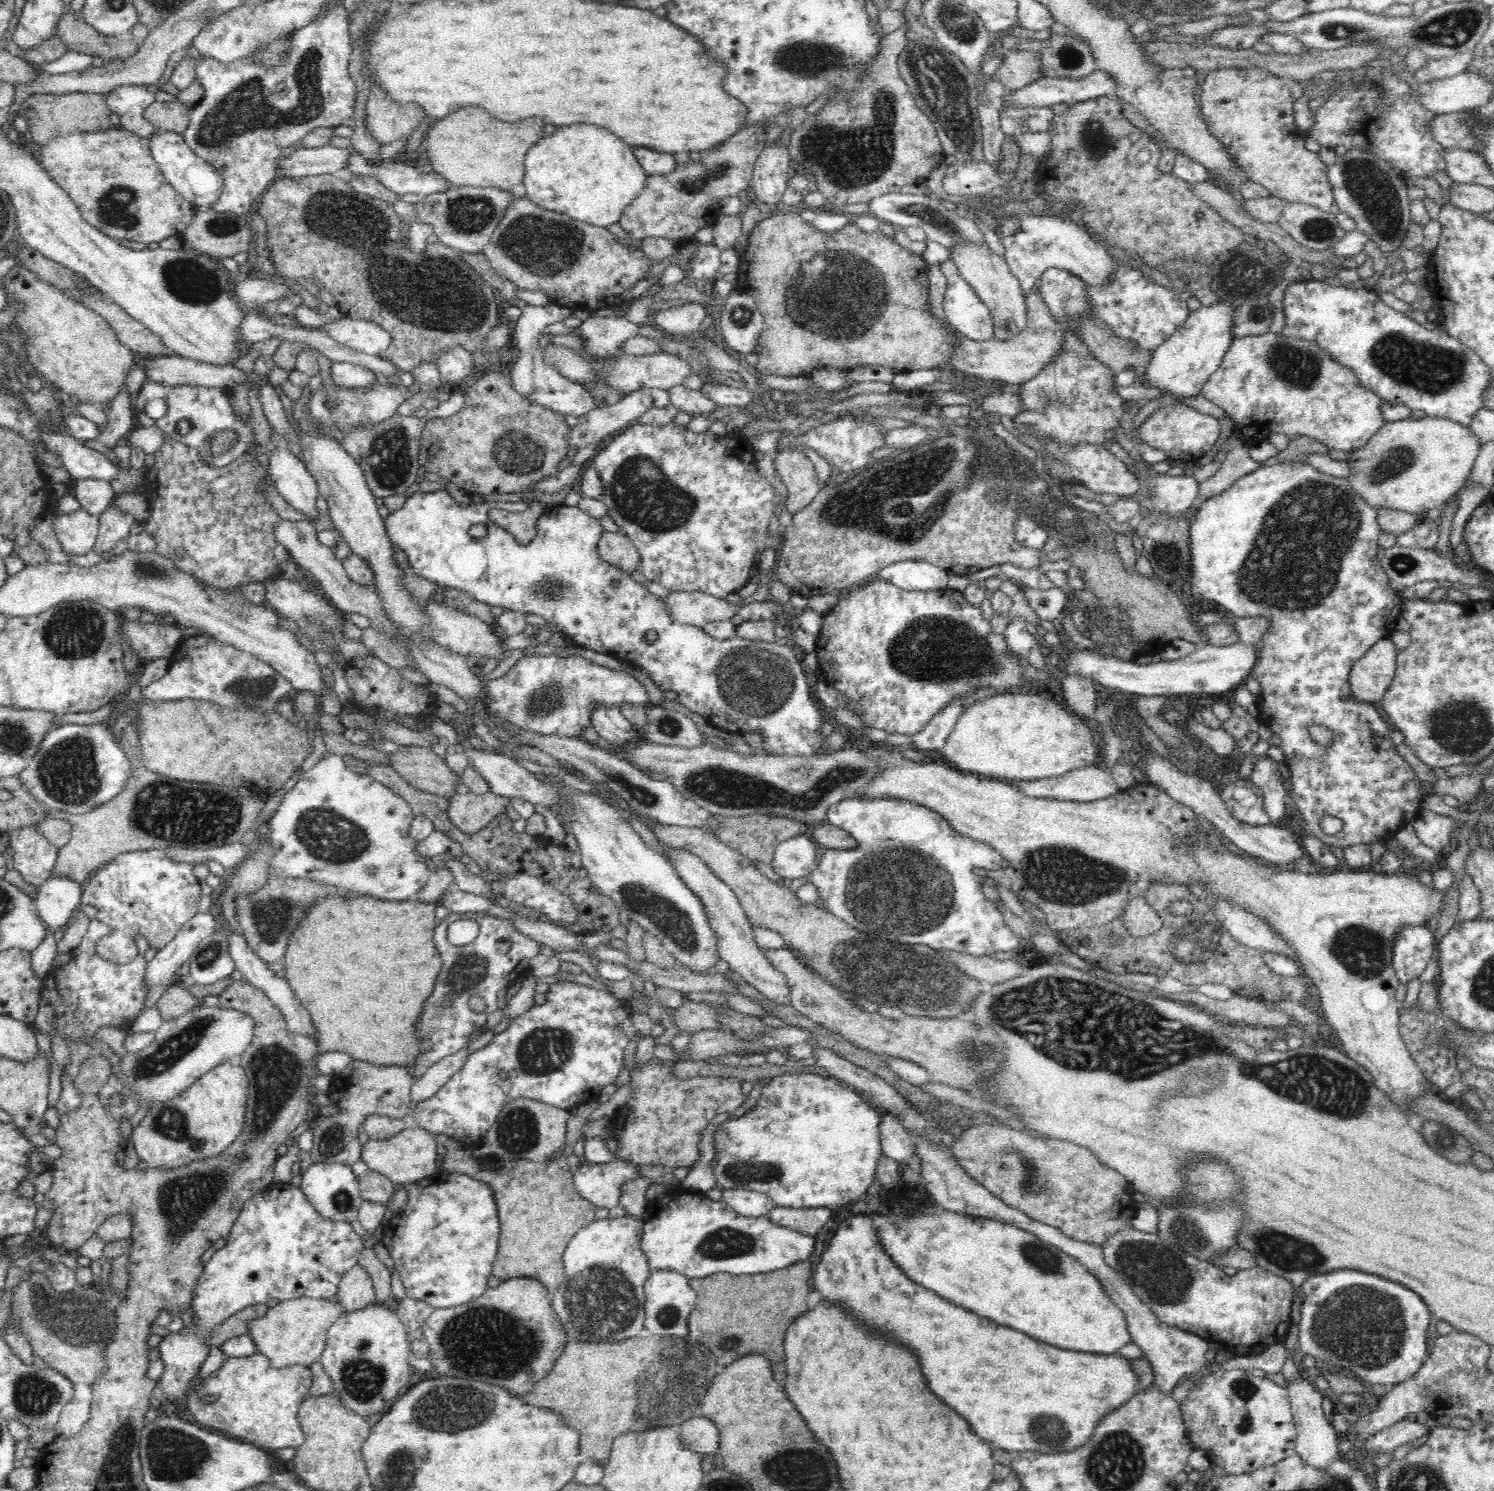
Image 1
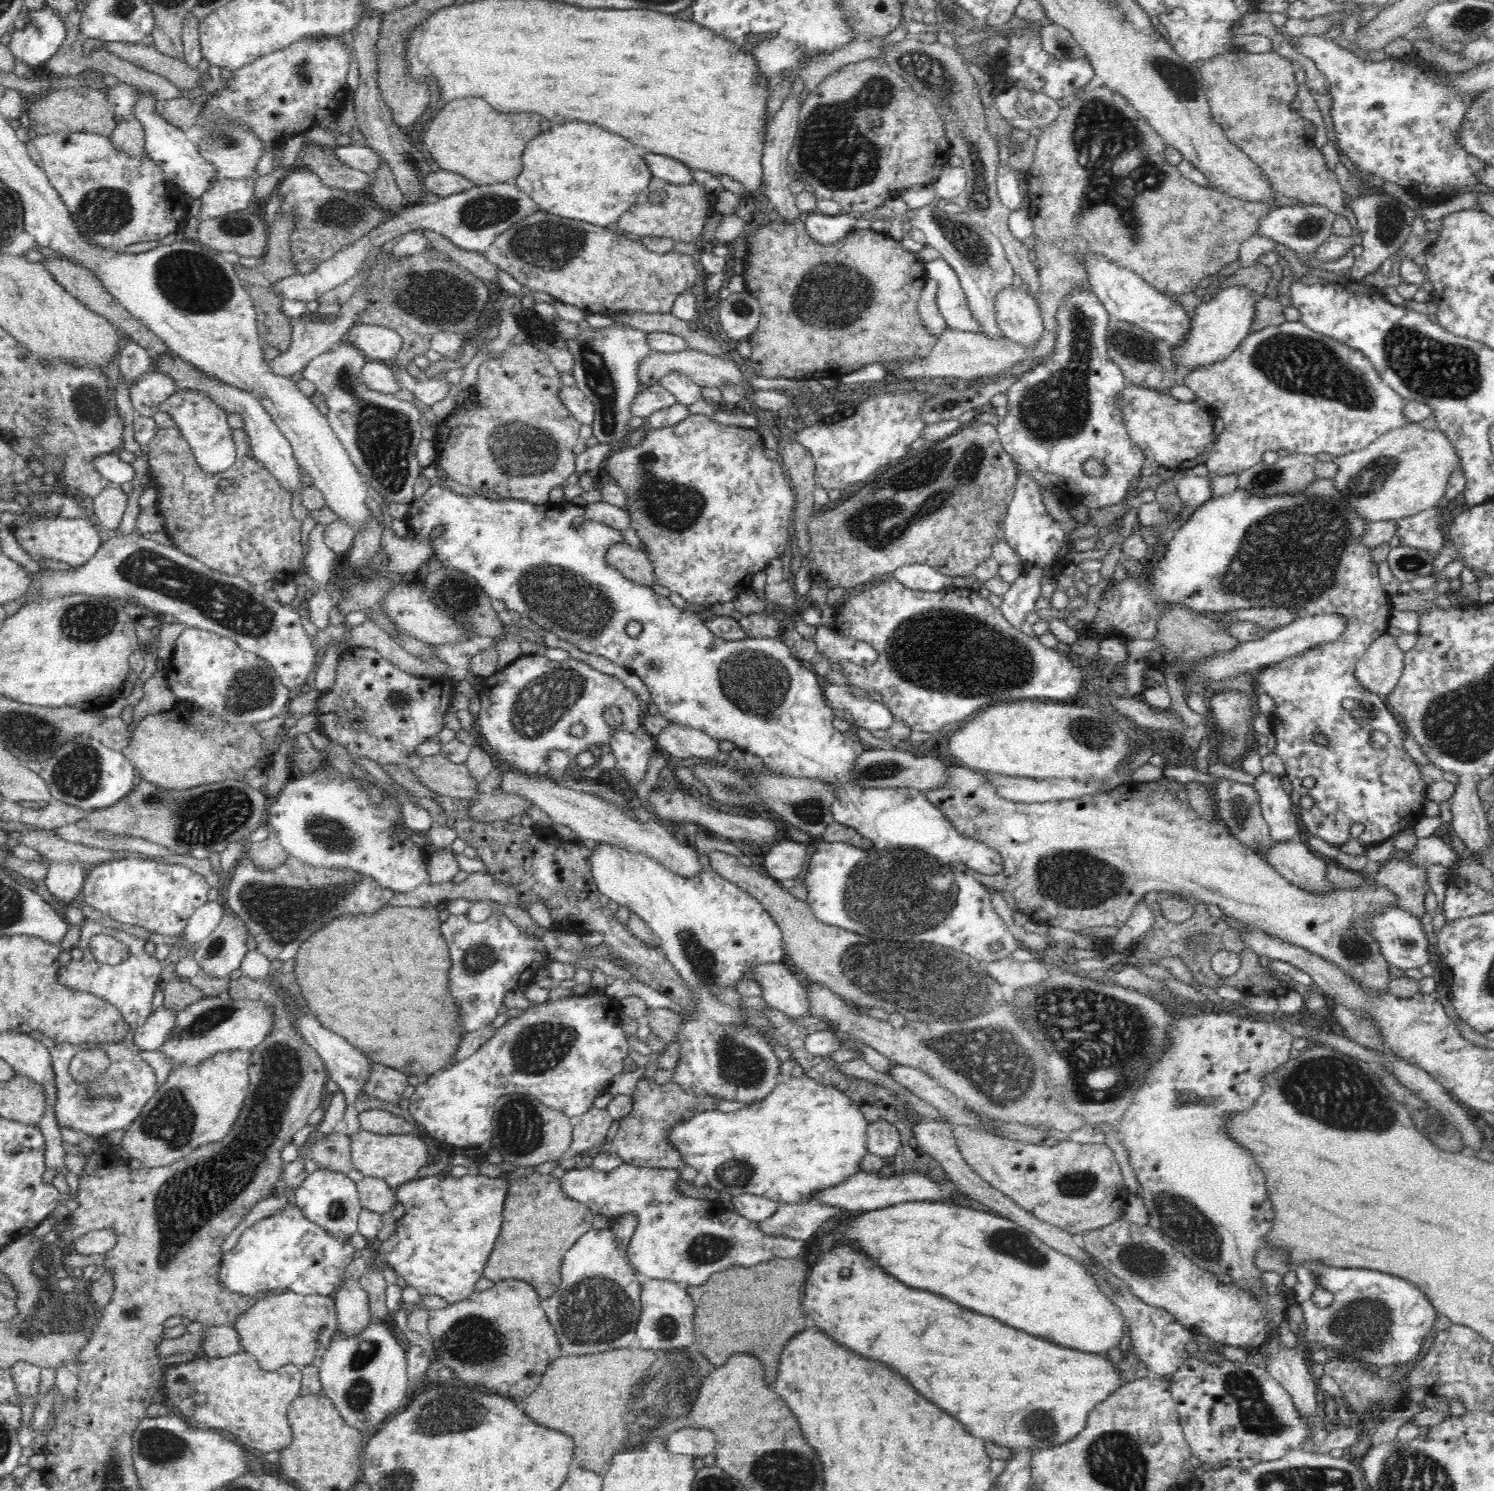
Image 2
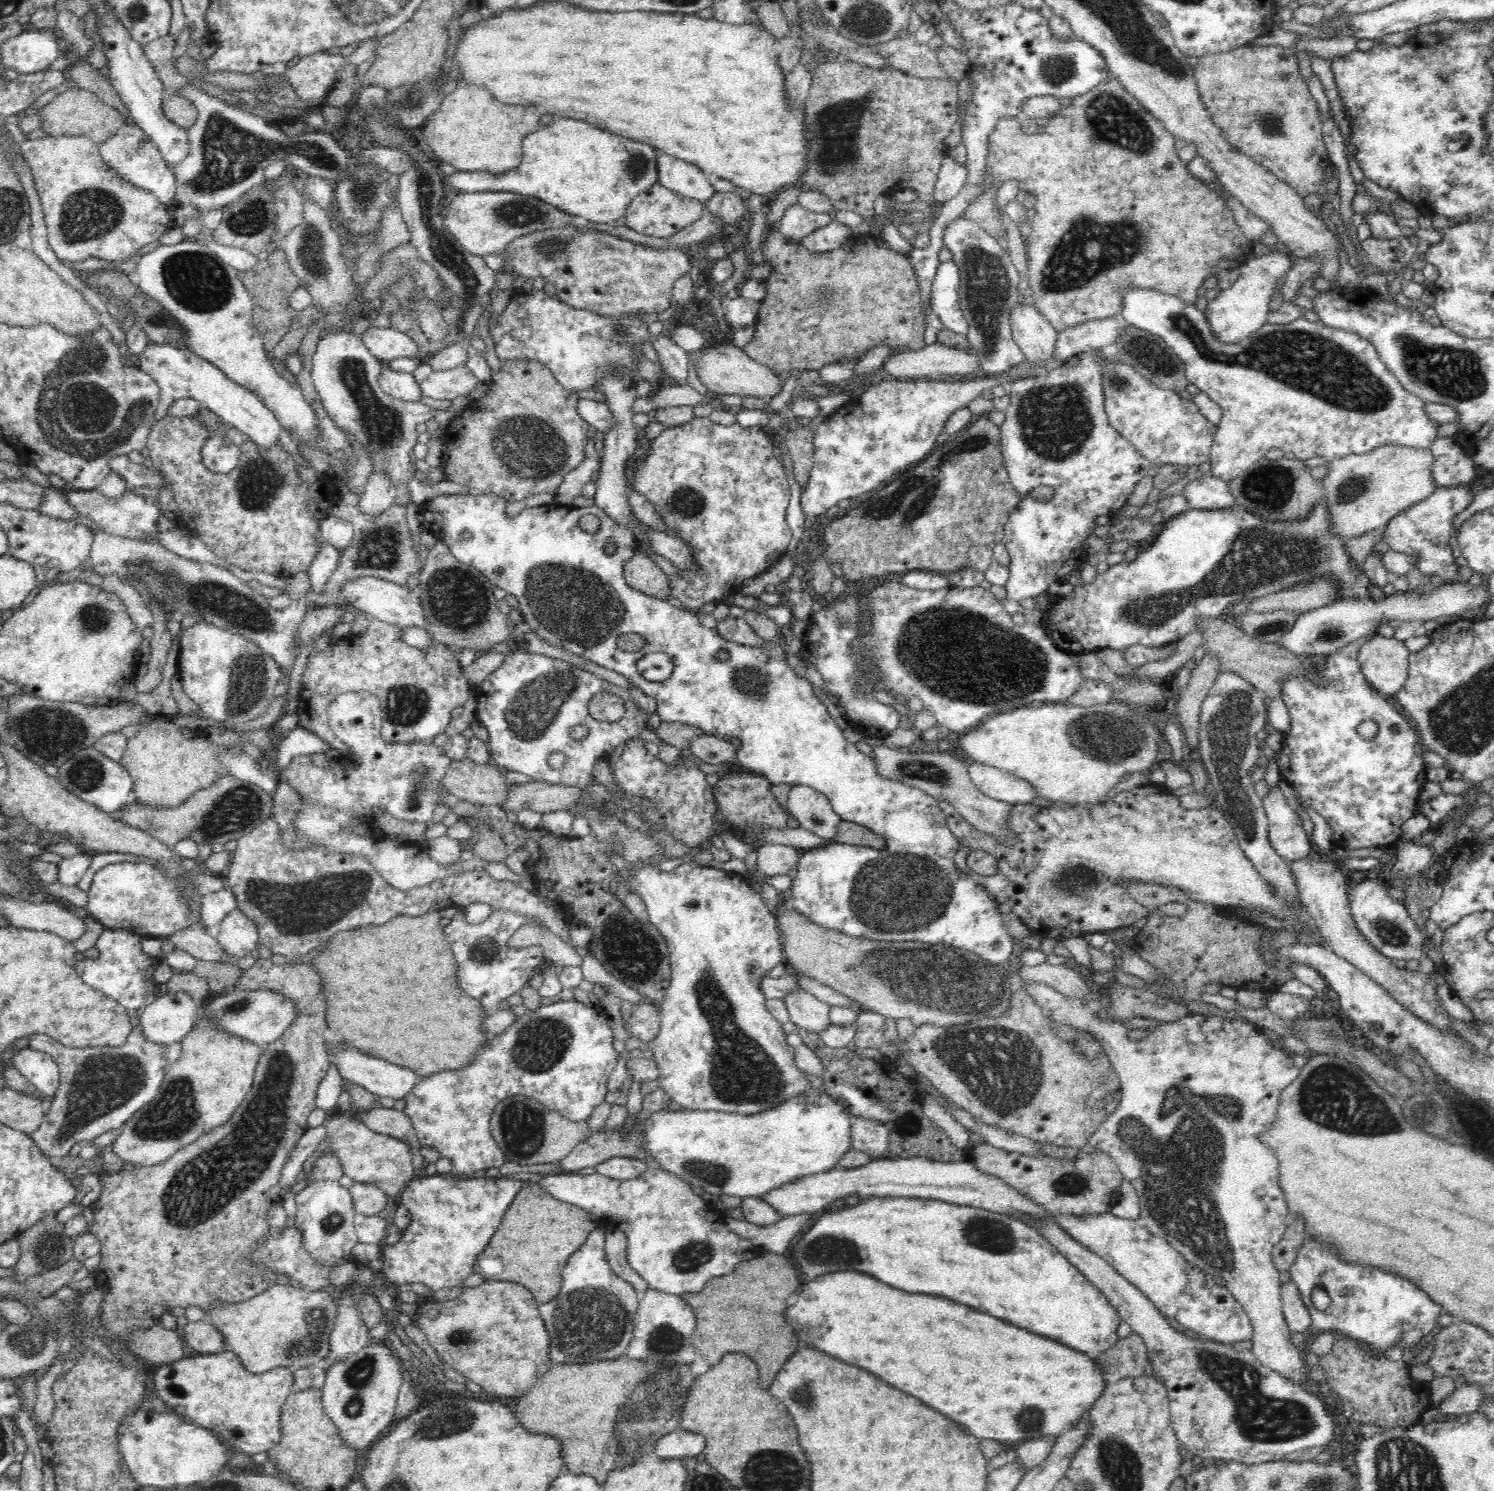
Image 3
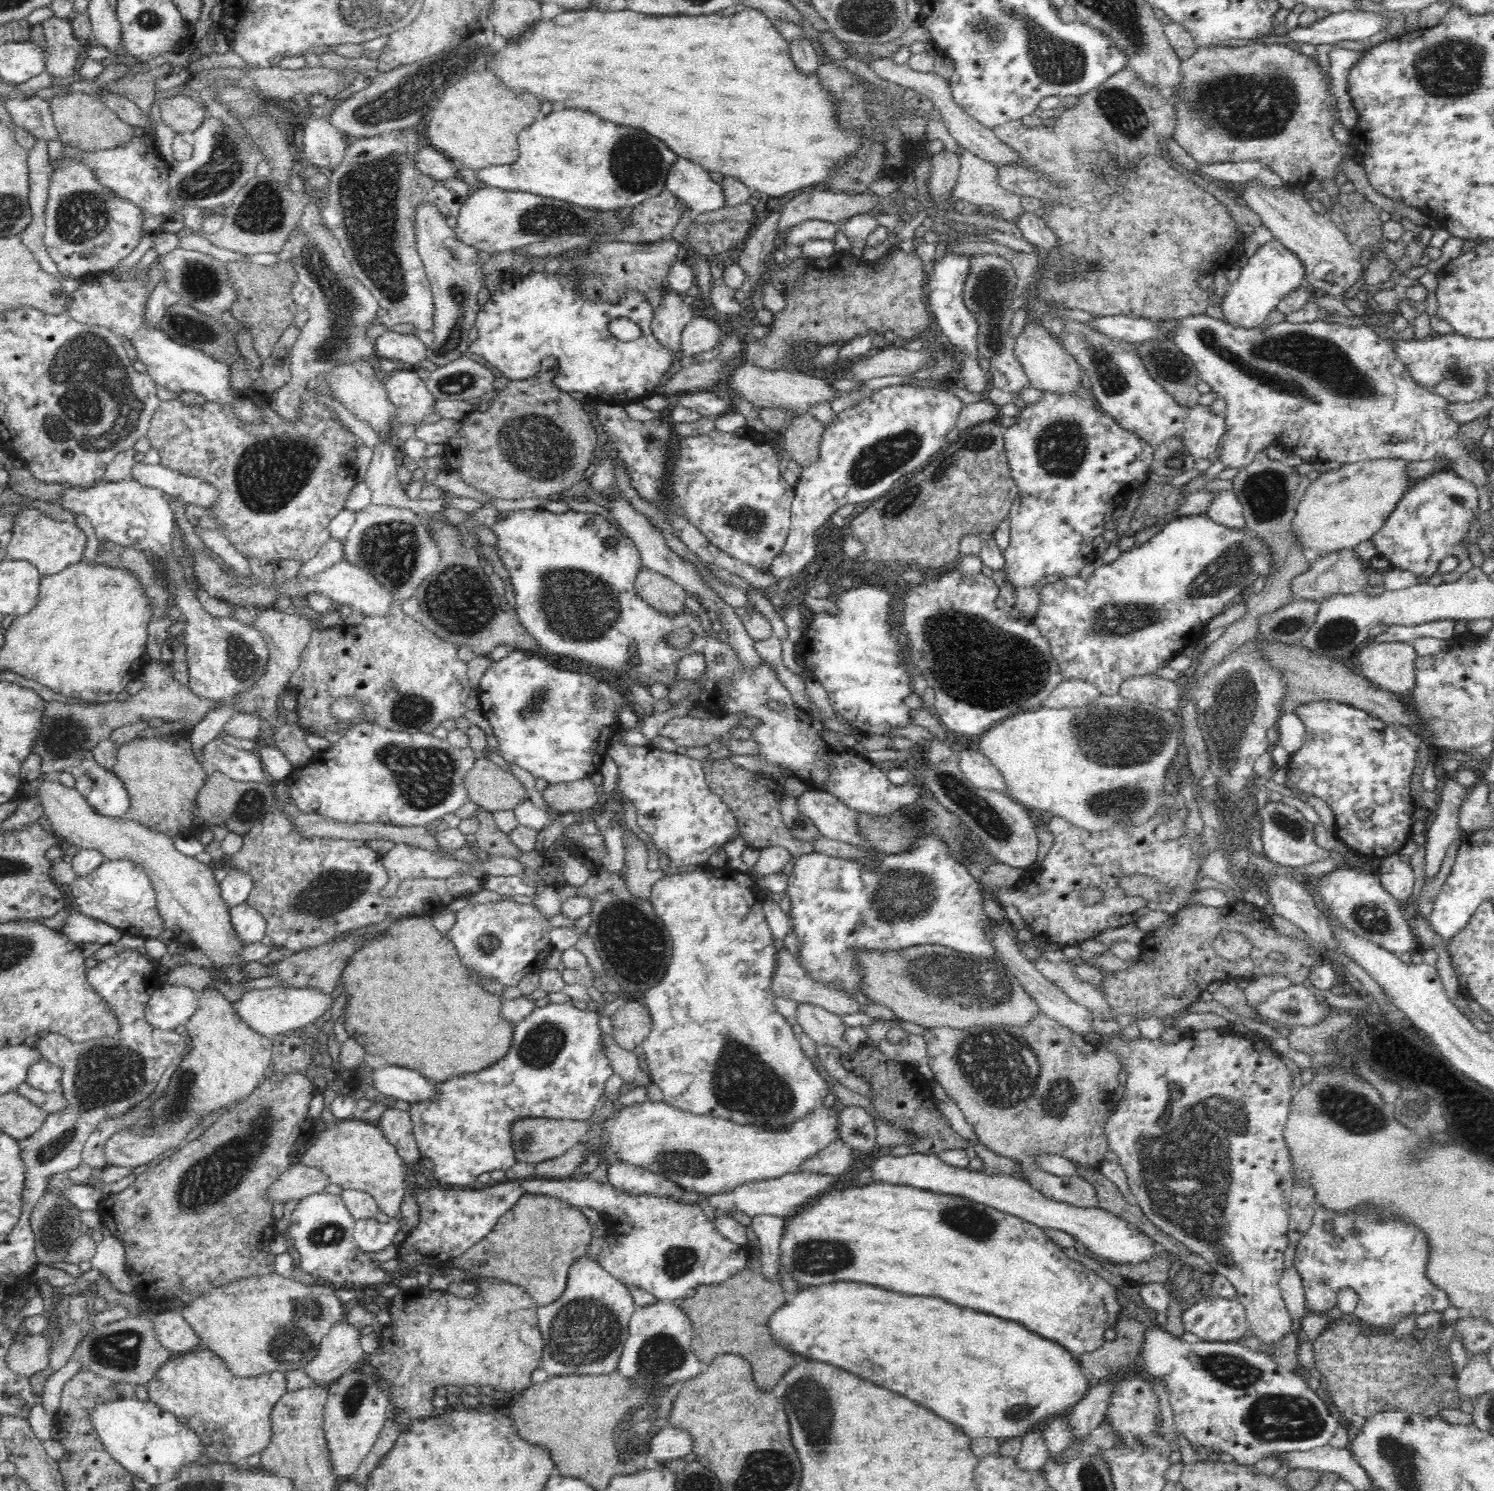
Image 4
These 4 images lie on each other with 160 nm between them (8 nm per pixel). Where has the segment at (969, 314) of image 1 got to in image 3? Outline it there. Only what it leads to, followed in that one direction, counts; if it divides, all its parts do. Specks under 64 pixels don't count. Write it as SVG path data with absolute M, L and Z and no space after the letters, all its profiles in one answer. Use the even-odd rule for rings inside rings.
M956 261L940 262L931 286L930 309L944 328L967 336L969 322L959 305L960 273Z

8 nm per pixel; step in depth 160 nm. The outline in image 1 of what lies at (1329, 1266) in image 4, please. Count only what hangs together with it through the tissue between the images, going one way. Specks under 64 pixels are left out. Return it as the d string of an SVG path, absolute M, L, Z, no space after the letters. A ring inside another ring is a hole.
M1336 1270L1326 1274L1313 1274L1303 1280L1304 1301L1298 1324L1298 1344L1306 1354L1313 1356L1317 1364L1334 1365L1347 1369L1365 1382L1393 1385L1414 1378L1427 1357L1426 1334L1432 1314L1426 1302L1412 1290L1386 1280L1376 1274L1356 1270Z

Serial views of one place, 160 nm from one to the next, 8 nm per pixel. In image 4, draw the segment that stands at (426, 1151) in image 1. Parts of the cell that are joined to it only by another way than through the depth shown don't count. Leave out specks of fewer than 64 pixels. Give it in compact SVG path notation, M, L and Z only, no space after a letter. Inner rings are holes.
M354 1118L339 1120L320 1132L300 1162L310 1168L320 1168L329 1184L336 1184L342 1190L359 1190L369 1194L377 1203L379 1211L386 1216L394 1218L400 1214L402 1200L406 1197L405 1180L409 1168L378 1125Z

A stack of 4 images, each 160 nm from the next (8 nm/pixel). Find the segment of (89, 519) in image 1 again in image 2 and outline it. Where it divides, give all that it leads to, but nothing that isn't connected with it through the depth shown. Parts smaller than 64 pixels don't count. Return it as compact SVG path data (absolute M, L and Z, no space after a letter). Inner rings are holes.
M42 518L42 520L26 520L11 526L22 551L36 563L42 566L52 562L64 562L71 567L83 566L97 554L102 540L96 526L90 520L68 520L67 518Z

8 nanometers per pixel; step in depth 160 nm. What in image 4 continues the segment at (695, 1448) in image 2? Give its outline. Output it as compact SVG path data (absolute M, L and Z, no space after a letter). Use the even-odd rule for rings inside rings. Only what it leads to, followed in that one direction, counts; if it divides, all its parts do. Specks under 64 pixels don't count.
M668 1424L650 1440L648 1447L648 1455L664 1464L678 1458L691 1458L692 1438L686 1430L678 1430Z

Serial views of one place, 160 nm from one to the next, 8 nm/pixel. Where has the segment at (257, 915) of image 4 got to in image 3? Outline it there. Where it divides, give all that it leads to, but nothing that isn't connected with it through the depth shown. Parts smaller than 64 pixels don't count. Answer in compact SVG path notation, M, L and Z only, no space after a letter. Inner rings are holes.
M242 910L230 912L214 931L214 936L235 961L251 954L260 943L257 925Z

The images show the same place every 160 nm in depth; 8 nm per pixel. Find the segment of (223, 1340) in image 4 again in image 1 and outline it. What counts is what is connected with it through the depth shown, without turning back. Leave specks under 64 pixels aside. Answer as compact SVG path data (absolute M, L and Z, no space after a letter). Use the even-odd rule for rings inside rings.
M301 1296L281 1300L276 1306L268 1307L262 1316L253 1318L247 1333L256 1345L257 1352L268 1358L270 1367L310 1367L312 1363L319 1361L326 1344L328 1328L340 1318L341 1313L335 1299Z

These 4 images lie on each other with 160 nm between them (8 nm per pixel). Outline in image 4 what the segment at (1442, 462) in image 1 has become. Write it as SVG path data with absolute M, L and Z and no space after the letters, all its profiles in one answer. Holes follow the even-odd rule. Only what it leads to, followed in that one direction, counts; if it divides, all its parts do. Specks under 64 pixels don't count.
M1376 460L1344 464L1312 481L1304 498L1296 508L1291 529L1300 550L1312 550L1316 559L1336 552L1356 549L1361 542L1370 540L1378 532L1396 503L1408 492L1412 479L1408 479L1404 461Z

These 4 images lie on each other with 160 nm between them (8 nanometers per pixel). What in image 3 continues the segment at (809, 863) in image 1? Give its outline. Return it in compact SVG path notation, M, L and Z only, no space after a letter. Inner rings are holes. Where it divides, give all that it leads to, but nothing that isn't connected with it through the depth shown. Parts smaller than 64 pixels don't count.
M765 842L756 848L757 859L751 874L761 878L786 874L796 866L801 851L790 845Z

